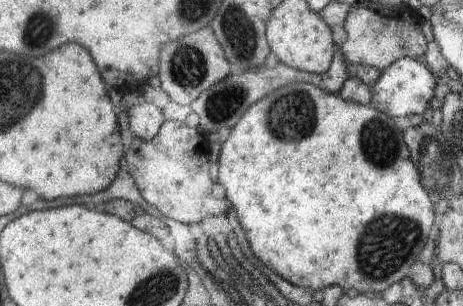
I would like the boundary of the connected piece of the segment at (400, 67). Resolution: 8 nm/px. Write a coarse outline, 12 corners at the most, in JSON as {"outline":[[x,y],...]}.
{"outline":[[415,58],[381,69],[369,85],[391,119],[427,116],[436,77]]}

